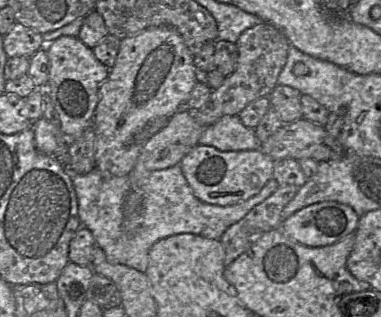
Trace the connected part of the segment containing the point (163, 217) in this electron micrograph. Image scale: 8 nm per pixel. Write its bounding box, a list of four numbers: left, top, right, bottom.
[71,164,278,273]

